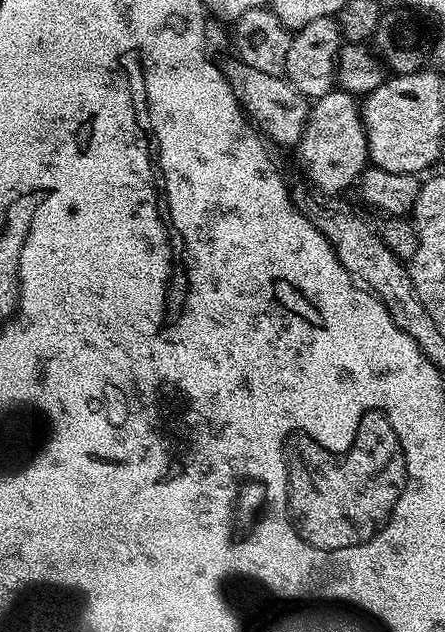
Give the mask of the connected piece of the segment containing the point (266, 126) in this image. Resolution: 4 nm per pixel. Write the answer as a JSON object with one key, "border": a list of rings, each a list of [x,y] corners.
{"border":[[[231,60],[223,62],[222,72],[230,83],[234,95],[240,100],[240,108],[250,118],[253,126],[269,142],[272,140],[276,145],[299,146],[300,136],[308,122],[309,98],[303,97],[283,75],[278,77],[266,75],[262,71],[254,71],[254,67],[250,67],[245,61]]]}

